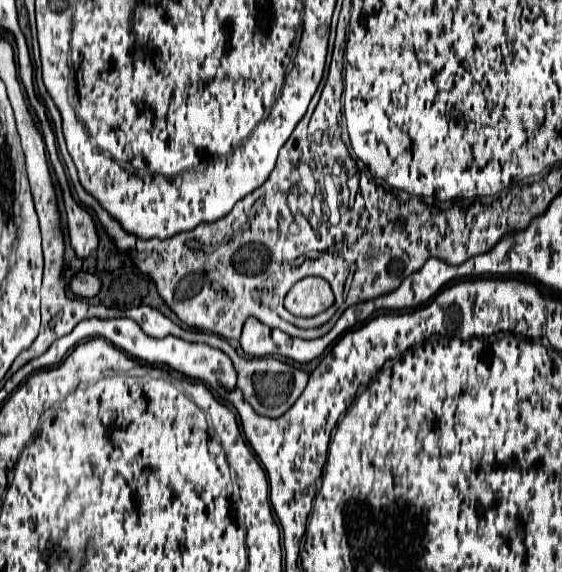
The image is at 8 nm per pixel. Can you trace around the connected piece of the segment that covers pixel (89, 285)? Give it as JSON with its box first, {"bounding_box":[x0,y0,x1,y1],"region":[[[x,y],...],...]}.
{"bounding_box":[70,271,102,297],"region":[[[80,271],[74,281],[70,283],[70,289],[74,295],[80,295],[80,297],[94,297],[100,293],[100,287],[102,287],[102,281],[98,275],[92,275],[92,273],[84,273]]]}

